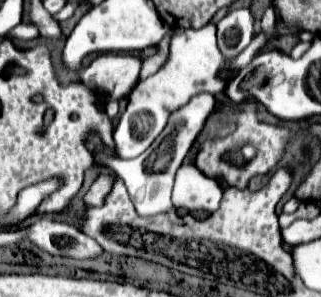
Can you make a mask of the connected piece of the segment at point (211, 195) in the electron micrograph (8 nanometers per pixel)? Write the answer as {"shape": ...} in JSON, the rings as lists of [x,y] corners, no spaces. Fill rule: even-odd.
{"shape":[[[183,164],[175,176],[173,206],[185,210],[219,210],[223,188],[215,178],[205,176],[197,166]]]}

